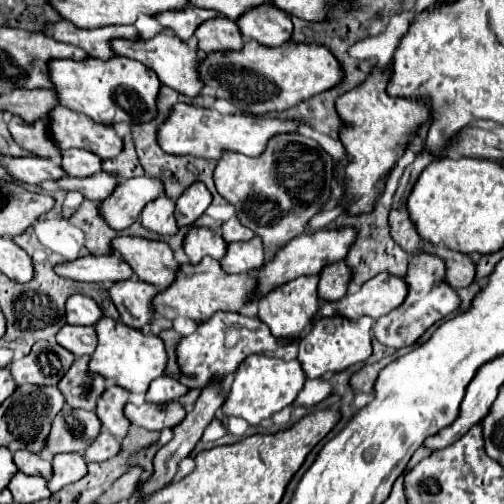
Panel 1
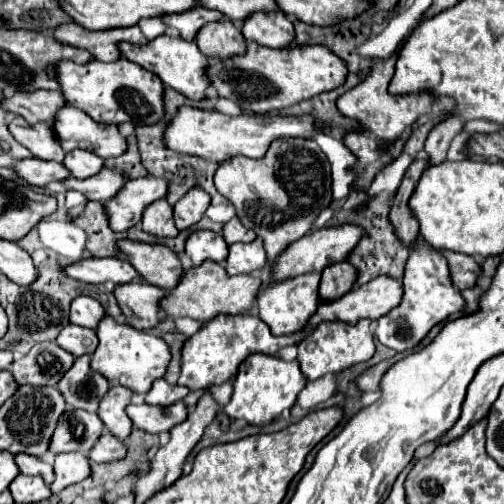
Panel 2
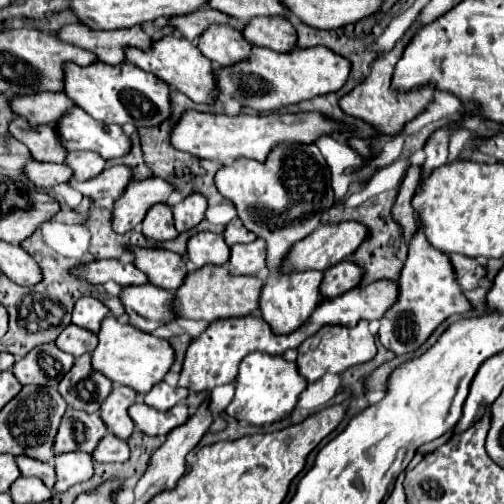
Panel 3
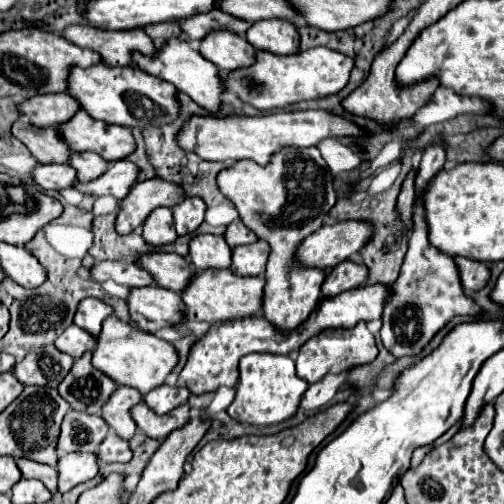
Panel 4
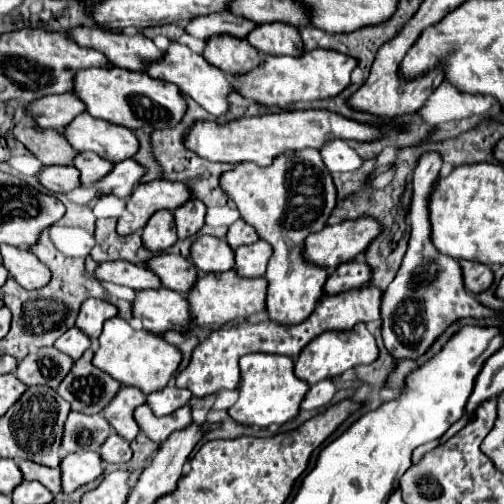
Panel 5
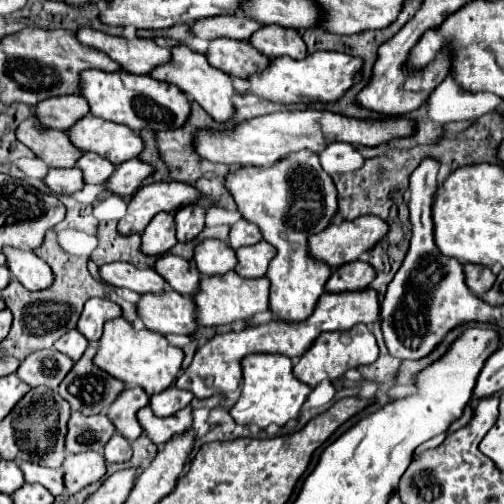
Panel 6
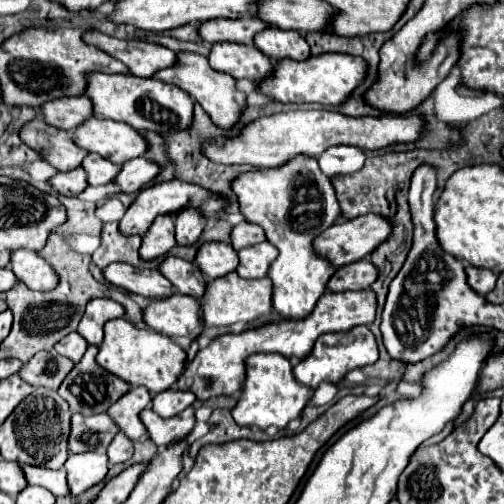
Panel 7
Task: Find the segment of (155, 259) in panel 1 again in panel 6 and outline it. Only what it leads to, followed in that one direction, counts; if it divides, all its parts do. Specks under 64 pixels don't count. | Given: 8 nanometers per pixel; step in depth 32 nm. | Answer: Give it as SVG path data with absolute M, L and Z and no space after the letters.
M174 254L158 256L154 262L154 270L166 280L170 288L174 288L180 294L196 292L196 284L200 282L198 268L192 262Z

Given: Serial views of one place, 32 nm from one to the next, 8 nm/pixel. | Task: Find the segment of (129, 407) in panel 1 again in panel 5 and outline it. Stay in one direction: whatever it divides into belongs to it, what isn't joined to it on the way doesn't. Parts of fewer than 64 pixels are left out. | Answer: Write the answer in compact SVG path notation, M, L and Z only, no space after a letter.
M142 404L134 410L134 420L138 422L140 430L154 442L164 442L172 432L176 430L182 430L186 428L190 422L192 422L192 416L190 416L190 406L184 406L184 408L178 408L176 412L168 414L168 416L154 416L154 412Z

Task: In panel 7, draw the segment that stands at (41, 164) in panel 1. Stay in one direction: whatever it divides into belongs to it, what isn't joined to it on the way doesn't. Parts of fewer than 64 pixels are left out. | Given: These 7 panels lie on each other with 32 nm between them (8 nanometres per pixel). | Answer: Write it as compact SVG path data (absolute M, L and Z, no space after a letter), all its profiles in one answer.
M74 168L74 170L68 170L68 172L56 172L50 178L50 186L58 194L64 194L64 196L80 194L86 188L86 184L88 182L86 182L86 176L84 176L82 168Z

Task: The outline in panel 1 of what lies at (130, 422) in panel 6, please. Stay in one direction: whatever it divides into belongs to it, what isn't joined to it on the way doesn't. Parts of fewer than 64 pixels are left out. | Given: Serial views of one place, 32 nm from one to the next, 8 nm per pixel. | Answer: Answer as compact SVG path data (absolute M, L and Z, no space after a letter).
M108 384L96 404L96 416L100 418L102 426L112 436L116 436L116 440L122 440L128 432L130 422L122 414L122 408L126 402L128 402L128 392L124 392L124 388L120 388L120 386Z

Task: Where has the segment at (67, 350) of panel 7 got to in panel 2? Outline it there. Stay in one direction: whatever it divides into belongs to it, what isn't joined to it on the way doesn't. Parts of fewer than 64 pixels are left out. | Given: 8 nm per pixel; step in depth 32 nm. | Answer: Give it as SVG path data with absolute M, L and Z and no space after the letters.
M64 326L62 332L58 334L56 342L68 350L74 356L84 356L84 354L92 354L98 346L98 336L92 328L84 328L84 326Z

